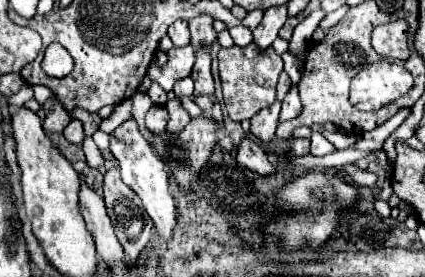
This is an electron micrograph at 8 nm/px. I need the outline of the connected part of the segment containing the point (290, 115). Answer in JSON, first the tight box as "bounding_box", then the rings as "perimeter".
{"bounding_box":[281,85,303,121],"perimeter":[[[291,85],[291,89],[289,89],[289,93],[285,95],[285,99],[283,99],[283,107],[281,107],[281,121],[289,121],[289,119],[295,119],[299,113],[301,113],[301,109],[303,109],[303,105],[301,105],[301,101],[299,101],[299,91],[297,91],[297,87],[295,85]]]}

